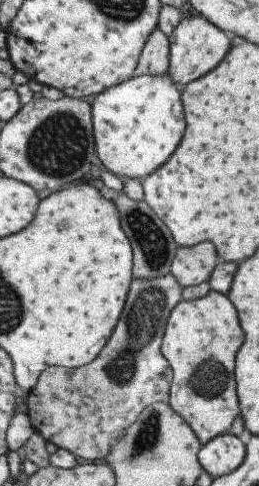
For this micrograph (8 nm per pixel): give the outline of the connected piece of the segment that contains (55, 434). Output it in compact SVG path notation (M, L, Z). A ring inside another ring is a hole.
M170 273L155 279L132 279L121 317L117 319L109 341L93 359L93 363L77 369L47 367L37 377L35 387L31 387L26 397L26 414L34 431L46 442L71 452L77 459L101 461L105 459L111 443L123 435L123 431L135 421L144 407L151 403L167 403L172 369L163 357L160 345L167 317L181 300L181 289Z

